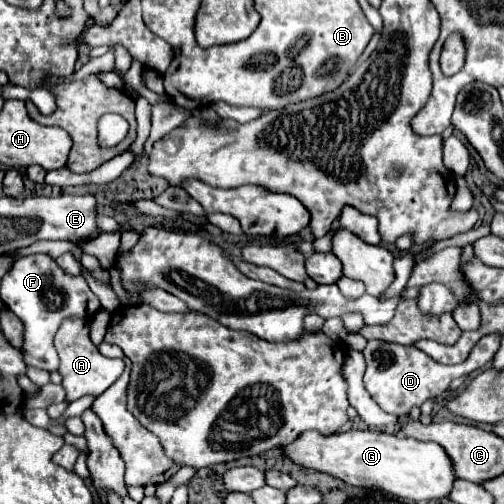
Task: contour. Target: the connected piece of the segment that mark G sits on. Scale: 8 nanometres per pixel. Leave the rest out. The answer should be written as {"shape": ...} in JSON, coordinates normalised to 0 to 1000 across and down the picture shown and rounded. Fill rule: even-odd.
{"shape":[[[605,855],[593,863],[593,871],[585,871],[585,879],[562,883],[558,895],[585,923],[653,938],[688,962],[780,978],[819,994],[887,986],[903,954],[899,923],[879,887],[867,879],[839,879],[819,867],[788,867],[740,855],[685,855],[661,863]]]}

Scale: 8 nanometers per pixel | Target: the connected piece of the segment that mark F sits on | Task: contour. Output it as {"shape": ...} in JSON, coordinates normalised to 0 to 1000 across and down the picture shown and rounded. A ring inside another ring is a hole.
{"shape":[[[54,506],[42,510],[26,534],[6,550],[2,562],[2,593],[6,601],[42,633],[46,641],[46,712],[54,724],[89,732],[89,736],[113,736],[117,728],[117,708],[105,688],[105,669],[129,629],[157,625],[161,633],[181,637],[196,613],[196,593],[177,577],[173,558],[157,550],[137,550],[129,546],[113,522],[89,506]]]}

